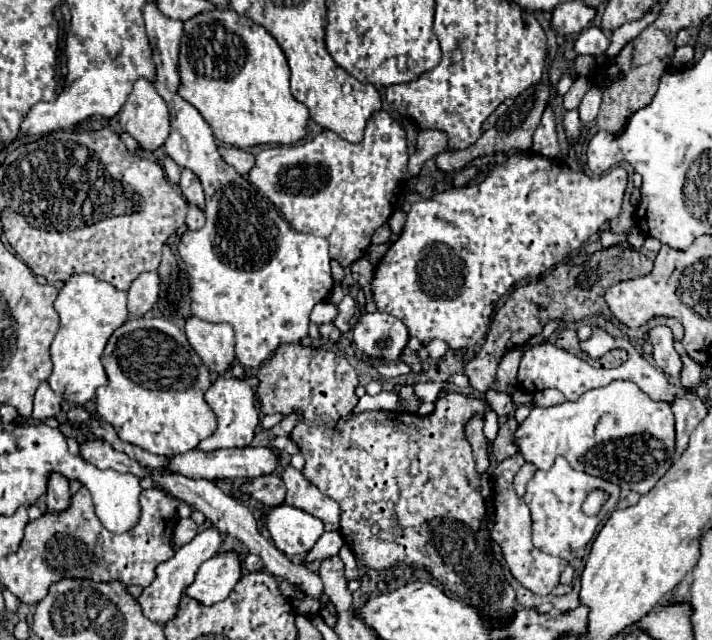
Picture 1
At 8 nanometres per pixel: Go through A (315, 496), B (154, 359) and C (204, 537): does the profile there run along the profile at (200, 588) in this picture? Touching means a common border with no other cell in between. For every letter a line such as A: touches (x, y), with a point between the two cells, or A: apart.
A: apart
B: apart
C: touches (197, 571)

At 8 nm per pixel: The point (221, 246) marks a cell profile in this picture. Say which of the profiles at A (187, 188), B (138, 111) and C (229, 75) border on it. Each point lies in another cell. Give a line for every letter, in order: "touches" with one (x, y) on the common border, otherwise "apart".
A: touches (201, 184)
B: touches (168, 112)
C: touches (185, 99)

